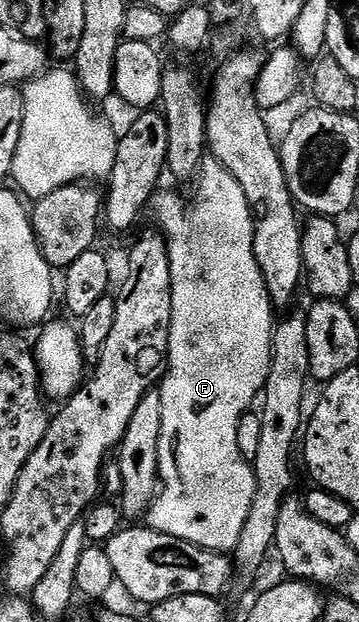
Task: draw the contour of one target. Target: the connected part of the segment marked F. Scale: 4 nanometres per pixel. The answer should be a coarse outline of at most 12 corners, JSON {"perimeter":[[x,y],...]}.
{"perimeter":[[242,187],[157,192],[172,322],[151,528],[235,550],[274,306]]}

